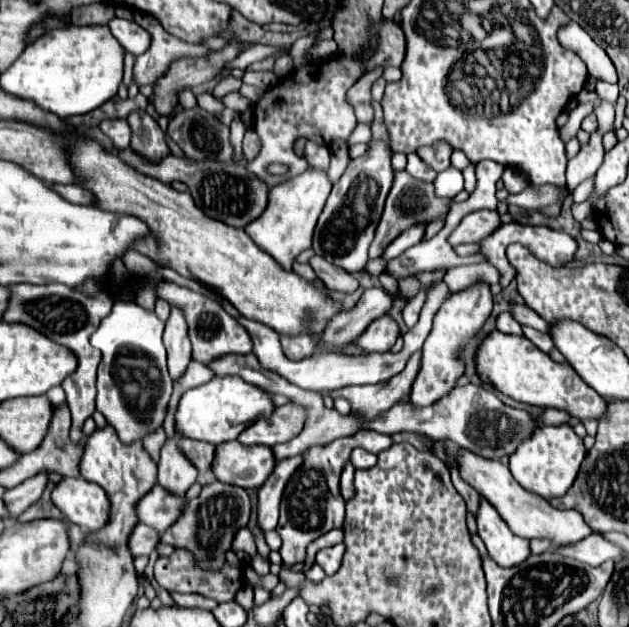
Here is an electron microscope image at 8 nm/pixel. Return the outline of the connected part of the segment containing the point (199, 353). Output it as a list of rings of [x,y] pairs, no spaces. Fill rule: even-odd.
[[[162,281],[158,285],[156,291],[158,297],[166,299],[170,305],[178,305],[188,321],[188,335],[192,341],[192,359],[198,363],[212,363],[212,359],[218,359],[220,355],[228,355],[228,353],[250,353],[252,351],[252,339],[248,337],[248,331],[244,331],[244,327],[232,319],[218,303],[214,303],[214,299],[206,299],[206,295],[194,293],[186,287],[178,287],[170,281]]]

